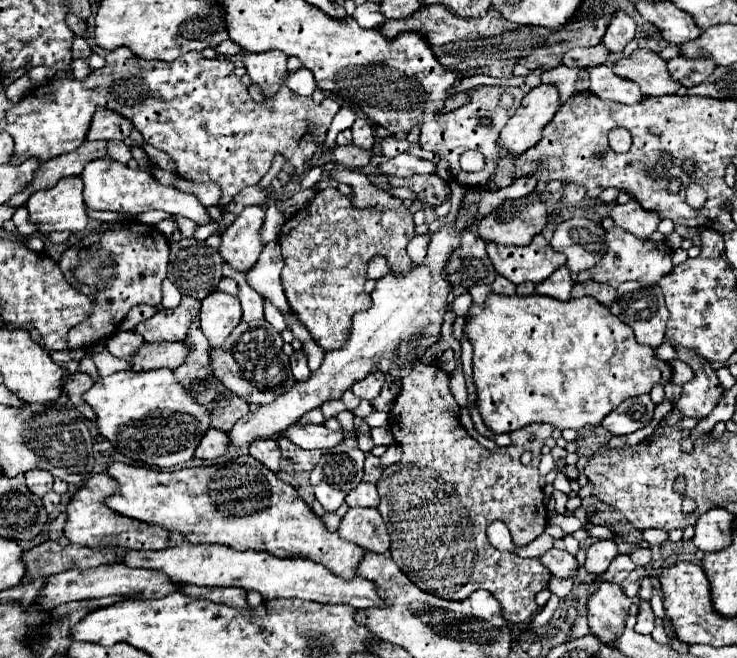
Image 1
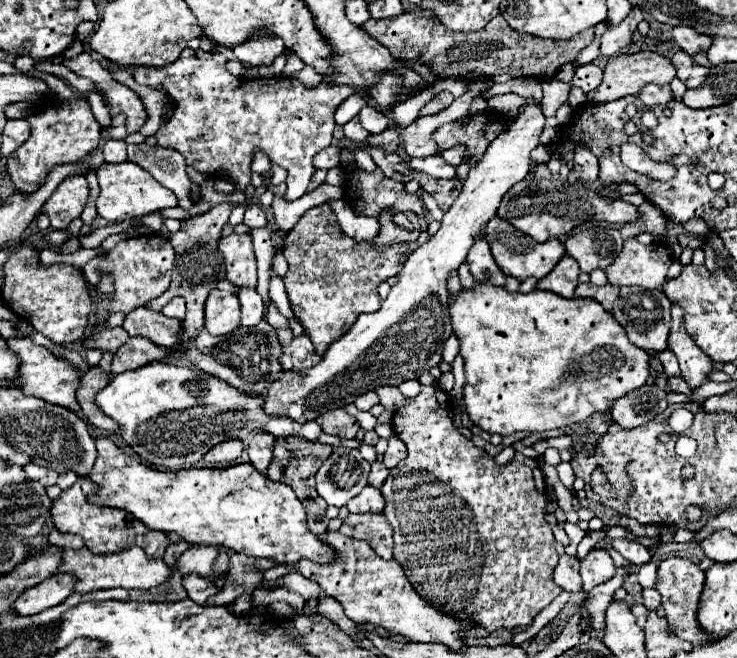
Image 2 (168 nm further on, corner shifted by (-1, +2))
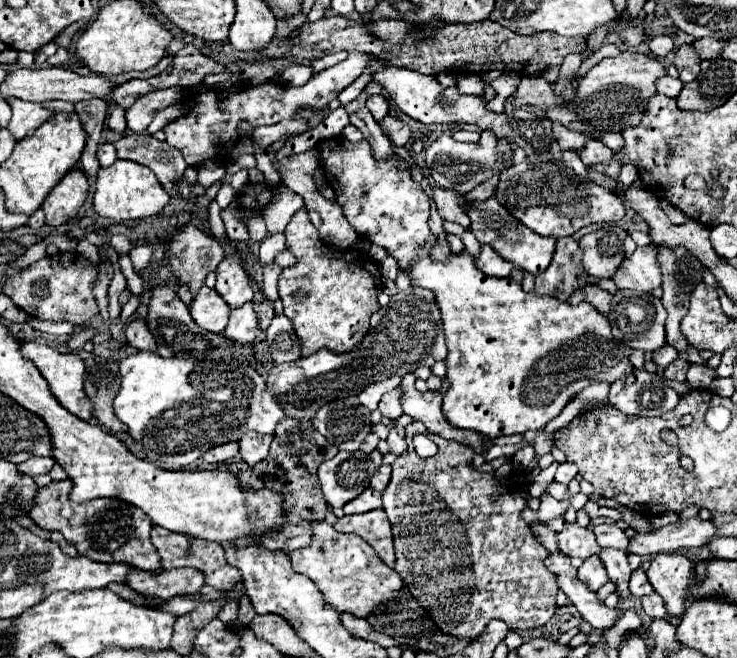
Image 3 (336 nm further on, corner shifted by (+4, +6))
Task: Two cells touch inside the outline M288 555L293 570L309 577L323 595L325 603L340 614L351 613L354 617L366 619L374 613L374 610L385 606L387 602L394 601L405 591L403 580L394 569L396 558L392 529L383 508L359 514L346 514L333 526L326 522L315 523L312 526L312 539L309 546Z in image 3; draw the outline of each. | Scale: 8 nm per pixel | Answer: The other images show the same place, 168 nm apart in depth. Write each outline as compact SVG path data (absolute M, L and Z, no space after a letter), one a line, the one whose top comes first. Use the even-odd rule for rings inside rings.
M383 508L365 513L346 514L333 524L340 533L354 533L372 545L380 559L394 568L395 552L391 524Z
M326 522L313 524L312 539L309 546L295 550L288 555L293 570L309 577L323 595L325 603L340 614L351 613L354 617L366 619L374 613L374 610L380 609L380 606L385 606L387 602L394 601L405 591L401 576L397 574L394 568L389 567L380 559L372 545L368 545L362 537L354 533L340 533Z

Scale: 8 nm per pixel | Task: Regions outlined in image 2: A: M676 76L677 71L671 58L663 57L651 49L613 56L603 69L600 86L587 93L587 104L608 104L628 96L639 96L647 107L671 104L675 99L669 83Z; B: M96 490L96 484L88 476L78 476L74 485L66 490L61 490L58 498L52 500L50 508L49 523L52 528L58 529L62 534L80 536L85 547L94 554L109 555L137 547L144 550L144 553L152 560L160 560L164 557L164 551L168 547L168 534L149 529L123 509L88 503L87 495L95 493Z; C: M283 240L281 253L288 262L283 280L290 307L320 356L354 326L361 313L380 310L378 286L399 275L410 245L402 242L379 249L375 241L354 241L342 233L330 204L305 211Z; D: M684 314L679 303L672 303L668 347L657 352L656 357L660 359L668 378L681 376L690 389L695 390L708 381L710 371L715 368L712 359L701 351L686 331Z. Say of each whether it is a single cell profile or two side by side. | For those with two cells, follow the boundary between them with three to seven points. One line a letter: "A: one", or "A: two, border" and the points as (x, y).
A: two, border (668, 84), (649, 83), (638, 93), (639, 95)
B: one
C: one
D: two, border (667, 349), (675, 356), (681, 375)

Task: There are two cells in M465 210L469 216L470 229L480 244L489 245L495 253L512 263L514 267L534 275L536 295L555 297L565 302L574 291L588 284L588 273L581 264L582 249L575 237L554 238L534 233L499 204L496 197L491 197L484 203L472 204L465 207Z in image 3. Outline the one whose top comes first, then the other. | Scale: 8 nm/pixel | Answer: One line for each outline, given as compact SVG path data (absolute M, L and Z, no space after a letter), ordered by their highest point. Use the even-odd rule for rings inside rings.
M496 197L487 199L484 203L472 204L465 207L469 216L470 229L480 244L487 244L498 253L505 261L519 267L522 272L537 276L549 267L556 248L556 238L545 237L534 233L525 227L521 221L511 215L503 205L499 204Z
M575 237L556 238L553 260L543 273L534 276L536 295L568 301L574 291L588 284L588 273L583 269L582 249Z

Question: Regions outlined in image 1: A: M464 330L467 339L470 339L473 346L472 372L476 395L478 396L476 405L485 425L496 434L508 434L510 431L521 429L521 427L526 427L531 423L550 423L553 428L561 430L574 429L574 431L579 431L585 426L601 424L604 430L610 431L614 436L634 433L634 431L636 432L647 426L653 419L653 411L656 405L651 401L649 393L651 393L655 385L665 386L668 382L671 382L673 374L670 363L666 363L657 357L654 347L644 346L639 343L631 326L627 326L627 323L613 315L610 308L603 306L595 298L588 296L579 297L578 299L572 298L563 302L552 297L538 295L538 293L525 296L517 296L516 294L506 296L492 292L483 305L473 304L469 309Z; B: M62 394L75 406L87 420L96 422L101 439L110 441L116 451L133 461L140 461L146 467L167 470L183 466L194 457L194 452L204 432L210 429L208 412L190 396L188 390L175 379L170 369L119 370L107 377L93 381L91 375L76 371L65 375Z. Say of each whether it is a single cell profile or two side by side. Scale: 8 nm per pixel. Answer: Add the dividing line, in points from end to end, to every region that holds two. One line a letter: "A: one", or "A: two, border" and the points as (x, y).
A: two, border (648, 394), (625, 398), (600, 423)
B: two, border (94, 381), (81, 394), (81, 397), (94, 413), (96, 421)

